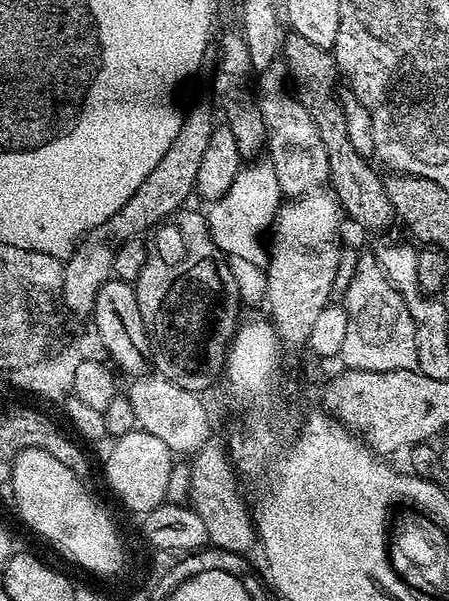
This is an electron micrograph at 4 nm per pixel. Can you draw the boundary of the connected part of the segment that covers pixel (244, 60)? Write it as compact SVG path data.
M242 30L227 31L220 37L219 60L215 63L215 80L212 81L211 87L215 90L216 101L219 102L218 110L221 112L222 122L237 140L237 153L240 160L254 160L260 154L258 151L264 150L267 130L265 121L261 117L261 109L257 109L249 48L243 39Z

